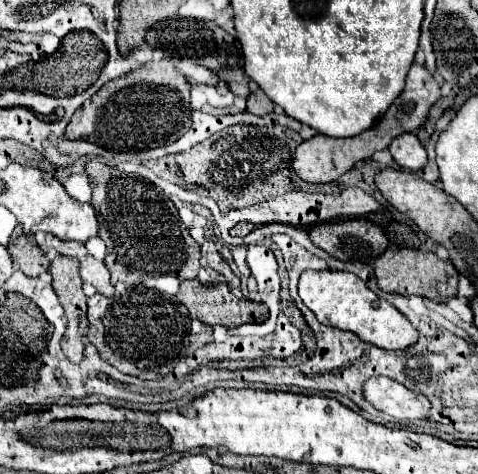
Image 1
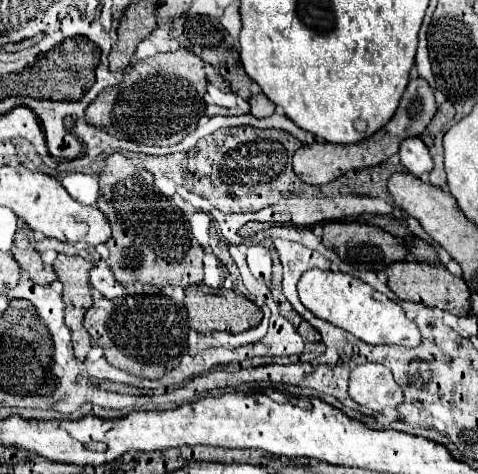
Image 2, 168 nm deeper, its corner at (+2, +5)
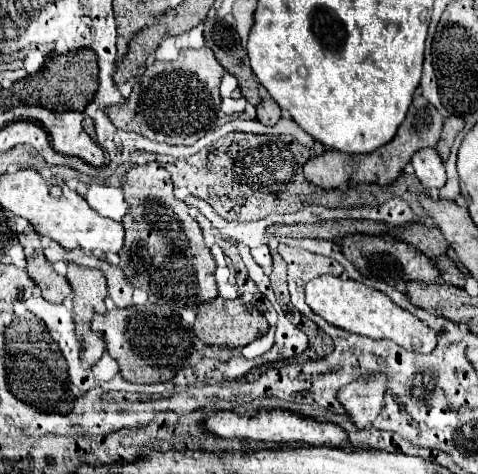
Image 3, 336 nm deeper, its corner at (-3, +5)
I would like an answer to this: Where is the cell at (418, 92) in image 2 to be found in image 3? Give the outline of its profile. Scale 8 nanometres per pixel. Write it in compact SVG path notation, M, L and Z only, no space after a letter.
M416 94L410 104L408 116L404 118L396 136L388 144L384 144L368 154L346 154L346 152L338 152L338 150L326 150L324 154L306 160L304 178L310 184L320 186L324 190L338 188L340 182L376 182L380 186L390 184L398 178L404 164L410 162L410 158L416 150L426 148L426 146L436 146L436 142L440 138L442 122L444 122L444 118L438 114L438 110L434 110L434 106L430 106L430 102L426 102L426 98L422 98L422 94Z

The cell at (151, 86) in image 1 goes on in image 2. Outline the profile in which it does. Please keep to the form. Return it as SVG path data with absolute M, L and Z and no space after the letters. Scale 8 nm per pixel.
M187 48L139 60L125 70L121 84L103 90L95 102L89 104L85 110L87 122L117 138L141 144L145 144L145 138L153 136L191 132L197 128L199 118L205 116L203 96L207 92L207 76L203 68L205 62Z

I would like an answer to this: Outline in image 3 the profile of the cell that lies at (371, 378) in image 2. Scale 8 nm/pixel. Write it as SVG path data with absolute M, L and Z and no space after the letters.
M382 372L370 374L366 378L356 378L354 382L340 388L338 398L348 410L358 428L366 428L374 422L384 406L384 394L388 388L388 376Z

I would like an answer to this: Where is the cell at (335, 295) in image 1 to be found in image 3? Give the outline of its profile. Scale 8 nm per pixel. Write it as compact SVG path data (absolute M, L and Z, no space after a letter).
M340 276L312 278L306 284L306 304L326 322L354 334L362 334L374 340L380 340L380 338L392 340L398 346L412 352L420 352L420 354L428 354L436 346L436 332L432 328L428 328L422 320L418 320L408 310L394 304L386 294L366 284L360 284L352 278L340 278Z

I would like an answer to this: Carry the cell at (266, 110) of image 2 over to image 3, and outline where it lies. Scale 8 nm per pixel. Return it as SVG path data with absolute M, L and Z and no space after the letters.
M272 98L262 100L262 102L256 106L256 110L258 110L258 120L260 120L262 124L266 124L266 126L274 126L274 124L280 120L280 116L282 116L280 106L278 106Z

